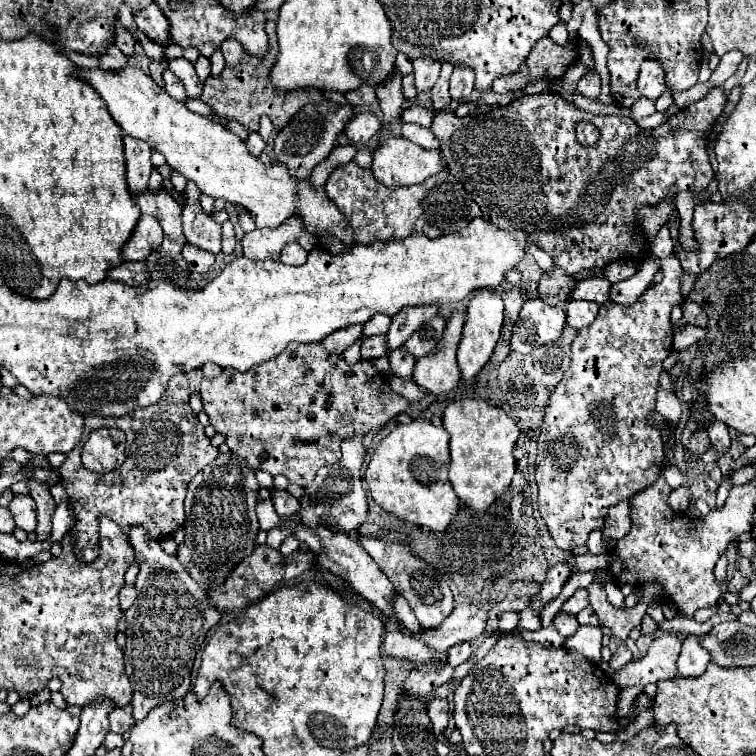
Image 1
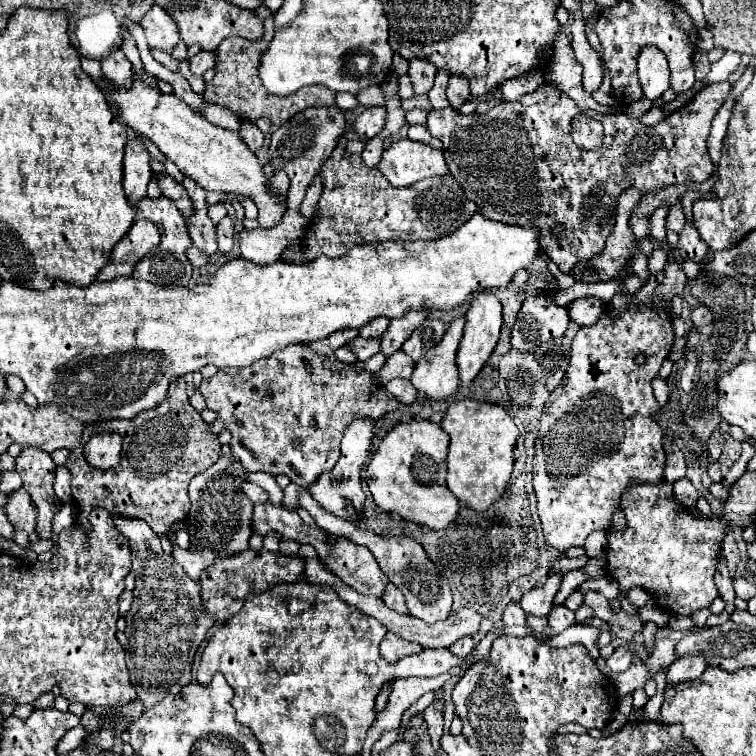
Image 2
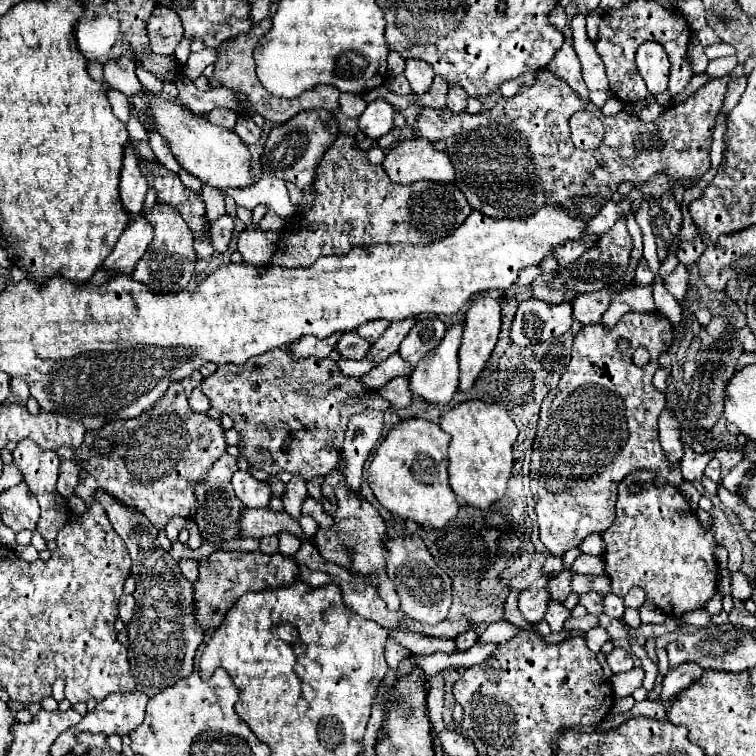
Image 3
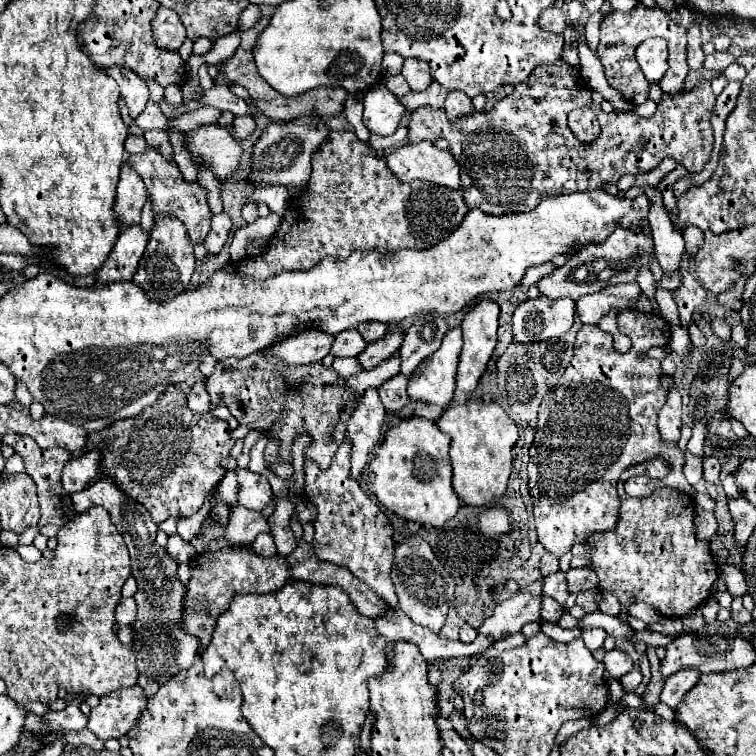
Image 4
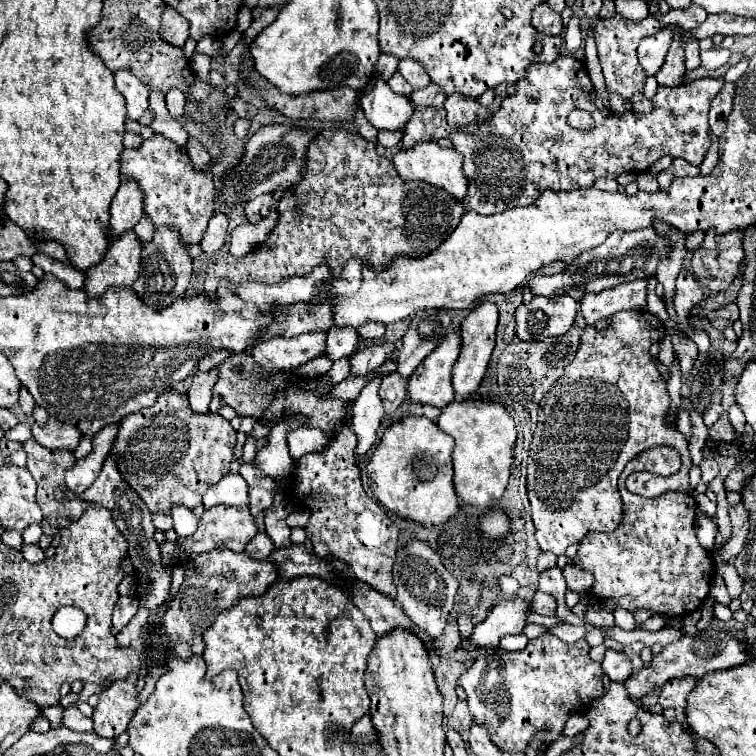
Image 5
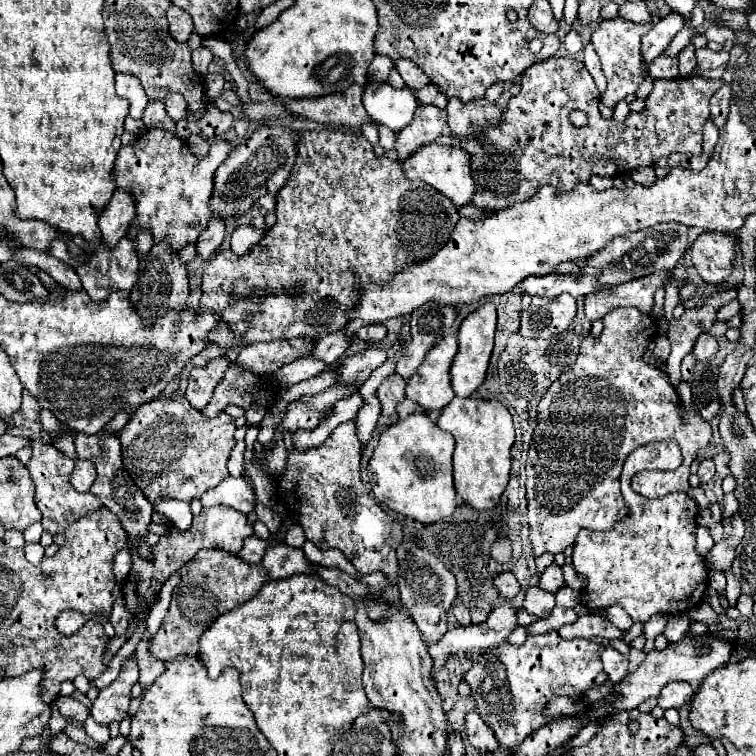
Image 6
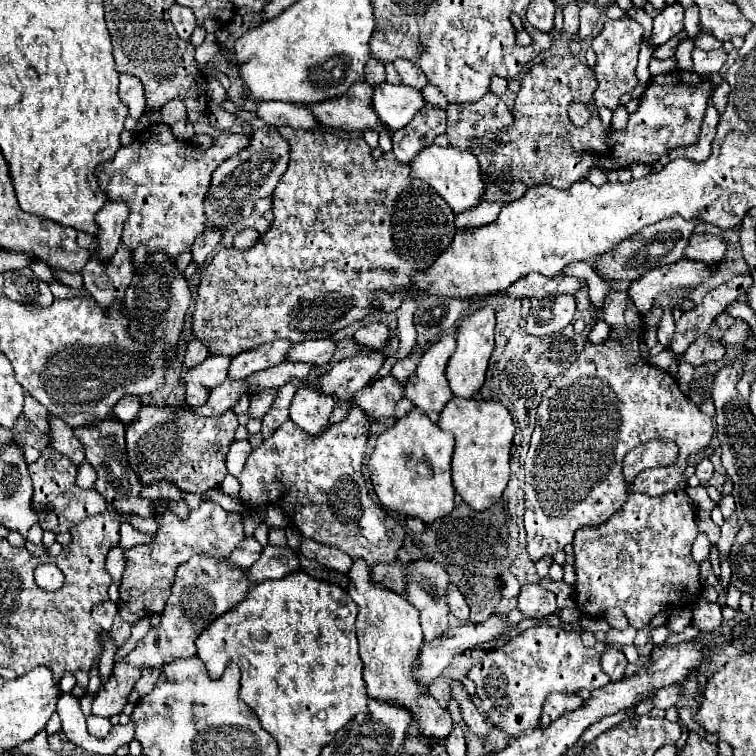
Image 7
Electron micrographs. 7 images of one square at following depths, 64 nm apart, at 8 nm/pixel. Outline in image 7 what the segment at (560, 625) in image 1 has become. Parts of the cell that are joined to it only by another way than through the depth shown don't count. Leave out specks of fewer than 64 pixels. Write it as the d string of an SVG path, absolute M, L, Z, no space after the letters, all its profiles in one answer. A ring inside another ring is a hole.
M528 584L518 594L518 608L528 618L542 618L556 610L556 596L540 584Z

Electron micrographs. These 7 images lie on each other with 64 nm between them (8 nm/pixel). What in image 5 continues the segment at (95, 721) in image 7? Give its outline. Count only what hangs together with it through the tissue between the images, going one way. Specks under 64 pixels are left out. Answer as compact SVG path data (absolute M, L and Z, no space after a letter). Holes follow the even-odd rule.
M76 702L64 710L62 724L64 724L66 728L70 728L70 730L76 730L76 732L94 732L94 730L92 730L92 720L80 714Z

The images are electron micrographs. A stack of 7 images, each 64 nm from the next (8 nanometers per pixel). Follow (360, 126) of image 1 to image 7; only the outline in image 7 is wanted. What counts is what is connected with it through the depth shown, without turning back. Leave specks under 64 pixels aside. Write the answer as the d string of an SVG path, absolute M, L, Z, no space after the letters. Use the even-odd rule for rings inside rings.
M382 82L374 86L372 106L376 110L376 116L380 116L382 124L396 132L404 128L416 116L416 112L422 110L424 98L416 88Z

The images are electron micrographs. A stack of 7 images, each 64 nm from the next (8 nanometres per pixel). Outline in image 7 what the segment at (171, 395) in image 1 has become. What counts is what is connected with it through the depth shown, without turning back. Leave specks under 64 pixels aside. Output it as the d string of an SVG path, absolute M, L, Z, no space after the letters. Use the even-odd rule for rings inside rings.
M152 404L142 406L134 422L126 426L128 464L144 486L168 480L182 492L204 494L210 488L216 488L228 474L226 454L234 442L236 428L238 420L232 410L214 418L202 418L196 416L188 406L176 412Z

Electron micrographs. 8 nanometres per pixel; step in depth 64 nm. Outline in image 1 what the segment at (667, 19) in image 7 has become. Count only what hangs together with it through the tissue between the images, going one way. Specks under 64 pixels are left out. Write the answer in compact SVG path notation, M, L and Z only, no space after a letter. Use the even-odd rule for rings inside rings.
M656 60L642 62L642 70L638 76L638 90L644 98L648 98L652 102L656 102L660 98L660 94L666 90L664 70L662 70L660 62L656 62Z

